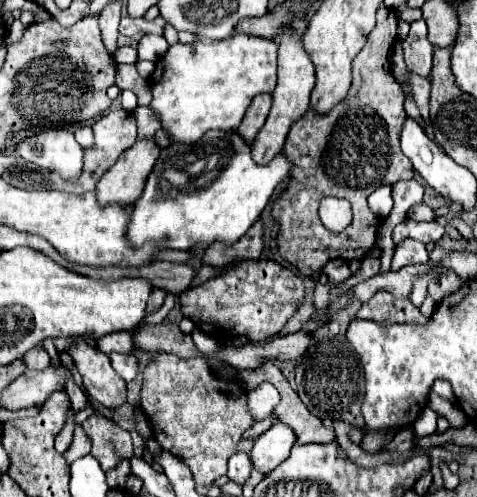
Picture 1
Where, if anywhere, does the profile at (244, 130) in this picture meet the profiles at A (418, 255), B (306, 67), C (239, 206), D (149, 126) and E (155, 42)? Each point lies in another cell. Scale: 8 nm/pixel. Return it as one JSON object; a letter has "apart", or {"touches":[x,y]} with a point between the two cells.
{"A":"apart","B":{"touches":[265,120]},"C":{"touches":[241,137]},"D":"apart","E":"apart"}

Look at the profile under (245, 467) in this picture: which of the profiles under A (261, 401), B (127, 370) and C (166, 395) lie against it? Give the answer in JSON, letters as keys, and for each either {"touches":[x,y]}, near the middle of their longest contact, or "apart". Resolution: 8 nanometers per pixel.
{"A":"apart","B":"apart","C":{"touches":[230,457]}}

